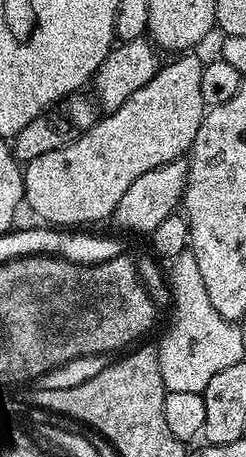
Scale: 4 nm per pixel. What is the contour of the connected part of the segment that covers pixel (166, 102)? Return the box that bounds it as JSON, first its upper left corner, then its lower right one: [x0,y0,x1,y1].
[24,53,205,229]

